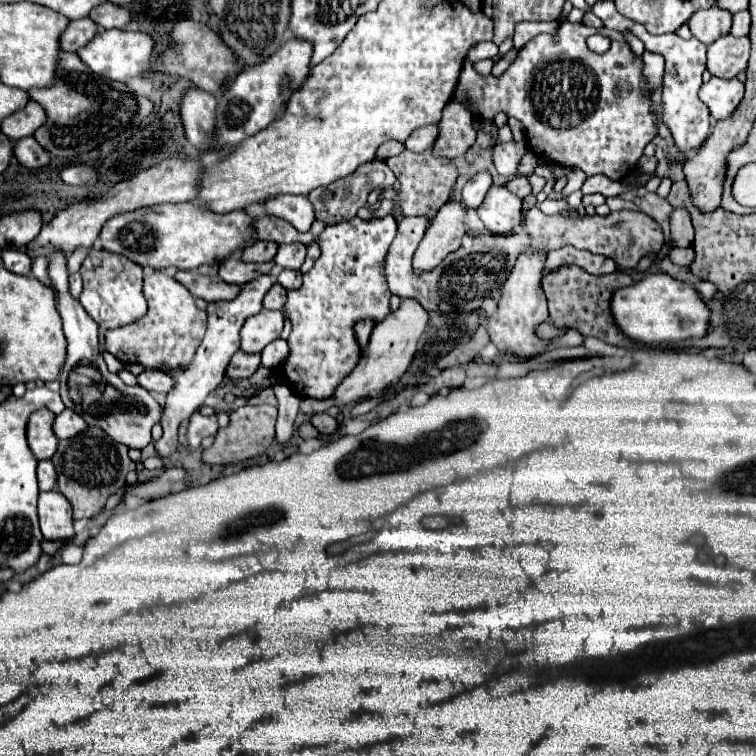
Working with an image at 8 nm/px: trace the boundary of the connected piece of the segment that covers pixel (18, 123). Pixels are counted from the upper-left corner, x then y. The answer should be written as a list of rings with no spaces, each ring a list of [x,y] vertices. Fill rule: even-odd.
[[[29,100],[29,104],[15,112],[13,116],[7,116],[7,120],[3,120],[1,132],[7,134],[11,140],[19,140],[19,138],[27,138],[33,136],[37,132],[37,128],[41,128],[41,124],[45,124],[47,120],[47,112],[45,108],[41,108],[39,102]]]

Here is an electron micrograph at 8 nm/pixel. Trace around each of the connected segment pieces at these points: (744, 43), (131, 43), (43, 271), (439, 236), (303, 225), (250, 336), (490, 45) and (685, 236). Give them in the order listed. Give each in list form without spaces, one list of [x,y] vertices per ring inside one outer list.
[[[725,34],[709,44],[707,70],[719,78],[733,78],[747,68],[749,38],[735,38]]]
[[[101,30],[99,36],[83,52],[77,52],[79,58],[99,76],[109,80],[125,82],[127,78],[137,78],[151,70],[151,56],[155,50],[155,40],[145,32],[131,32],[131,30]]]
[[[39,256],[33,260],[33,274],[35,278],[47,286],[51,286],[51,278],[49,278],[49,272],[47,272],[47,266],[49,266],[49,260]]]
[[[449,200],[439,208],[413,256],[413,268],[417,272],[435,268],[447,254],[461,246],[461,238],[465,236],[465,216],[467,208],[463,202]]]
[[[273,196],[261,202],[265,214],[291,222],[299,232],[307,232],[315,220],[313,206],[307,196]]]
[[[261,310],[245,320],[241,330],[241,350],[245,354],[259,354],[269,342],[277,340],[283,332],[283,312]]]
[[[479,42],[475,48],[471,48],[471,52],[467,54],[467,58],[471,62],[479,62],[483,58],[493,58],[499,54],[499,46],[495,42]]]
[[[675,208],[671,212],[669,224],[671,224],[671,244],[689,248],[693,242],[693,224],[689,212],[685,208]]]

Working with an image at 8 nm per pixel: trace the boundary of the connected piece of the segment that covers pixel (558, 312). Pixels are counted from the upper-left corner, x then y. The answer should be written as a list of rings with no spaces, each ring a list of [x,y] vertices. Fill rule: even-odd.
[[[561,266],[543,276],[543,290],[549,300],[549,318],[557,328],[575,328],[583,336],[595,336],[613,346],[625,346],[625,348],[639,346],[623,336],[623,332],[615,326],[611,312],[609,312],[611,292],[631,282],[633,280],[625,272],[593,276],[579,266]]]

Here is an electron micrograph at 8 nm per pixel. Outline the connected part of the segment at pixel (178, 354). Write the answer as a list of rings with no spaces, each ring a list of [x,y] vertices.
[[[161,270],[153,272],[151,276],[145,276],[143,292],[145,292],[145,298],[147,298],[147,304],[149,304],[149,312],[133,324],[121,326],[117,330],[107,330],[105,332],[107,352],[111,352],[123,364],[143,364],[145,368],[163,366],[165,370],[183,370],[183,368],[187,368],[187,364],[191,364],[191,360],[193,360],[193,356],[195,356],[195,352],[197,352],[197,348],[203,340],[205,328],[207,328],[207,312],[203,312],[195,306],[195,298],[187,292],[185,286],[181,286],[173,276],[167,276]]]

